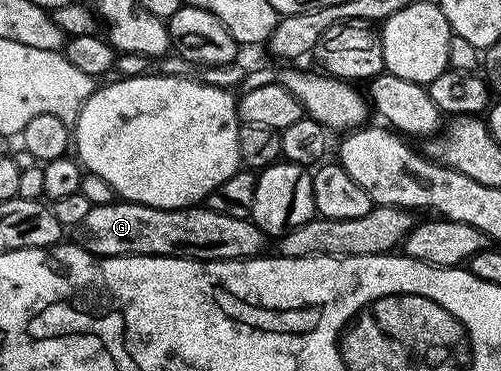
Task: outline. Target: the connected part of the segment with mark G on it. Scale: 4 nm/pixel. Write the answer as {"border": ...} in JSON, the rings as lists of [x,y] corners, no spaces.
{"border":[[[116,201],[114,203],[106,203],[105,205],[97,205],[91,207],[89,213],[84,217],[79,226],[73,231],[74,242],[84,247],[89,253],[100,255],[101,257],[121,257],[122,255],[168,255],[169,257],[177,257],[178,259],[254,259],[262,256],[263,251],[269,242],[268,236],[250,219],[242,219],[241,217],[225,217],[225,213],[217,213],[210,211],[206,205],[196,205],[193,207],[178,207],[177,209],[157,209],[149,205],[141,205],[140,203],[129,203],[126,201]]]}

